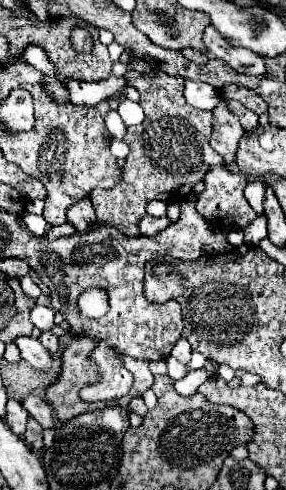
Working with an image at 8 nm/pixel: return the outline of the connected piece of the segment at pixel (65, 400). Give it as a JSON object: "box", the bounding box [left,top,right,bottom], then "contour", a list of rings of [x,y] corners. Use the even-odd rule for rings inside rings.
{"box":[46,336,110,422],"contour":[[[88,336],[74,338],[72,344],[62,354],[60,380],[46,390],[48,404],[54,408],[56,418],[60,422],[66,422],[82,412],[92,412],[92,410],[100,410],[102,406],[110,406],[110,404],[86,404],[78,396],[78,390],[86,386],[94,376],[94,370],[88,362],[88,354],[96,344],[98,344],[96,338],[88,338]]]}

